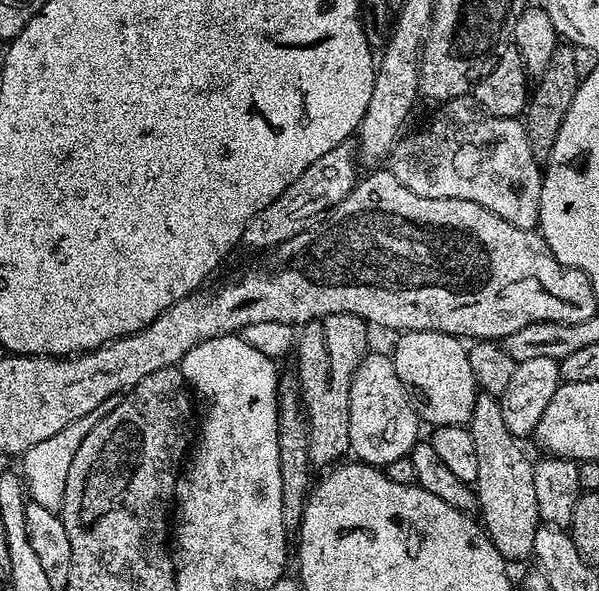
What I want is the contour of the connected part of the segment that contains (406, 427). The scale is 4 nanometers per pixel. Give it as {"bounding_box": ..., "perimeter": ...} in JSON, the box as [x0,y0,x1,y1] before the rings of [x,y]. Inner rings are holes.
{"bounding_box":[348,350,422,469],"perimeter":[[[375,350],[369,351],[352,375],[352,385],[348,395],[348,413],[350,414],[351,455],[361,464],[370,464],[374,468],[387,469],[390,462],[408,456],[412,447],[421,439],[422,421],[416,415],[408,389],[398,378],[392,365],[391,355]]]}

